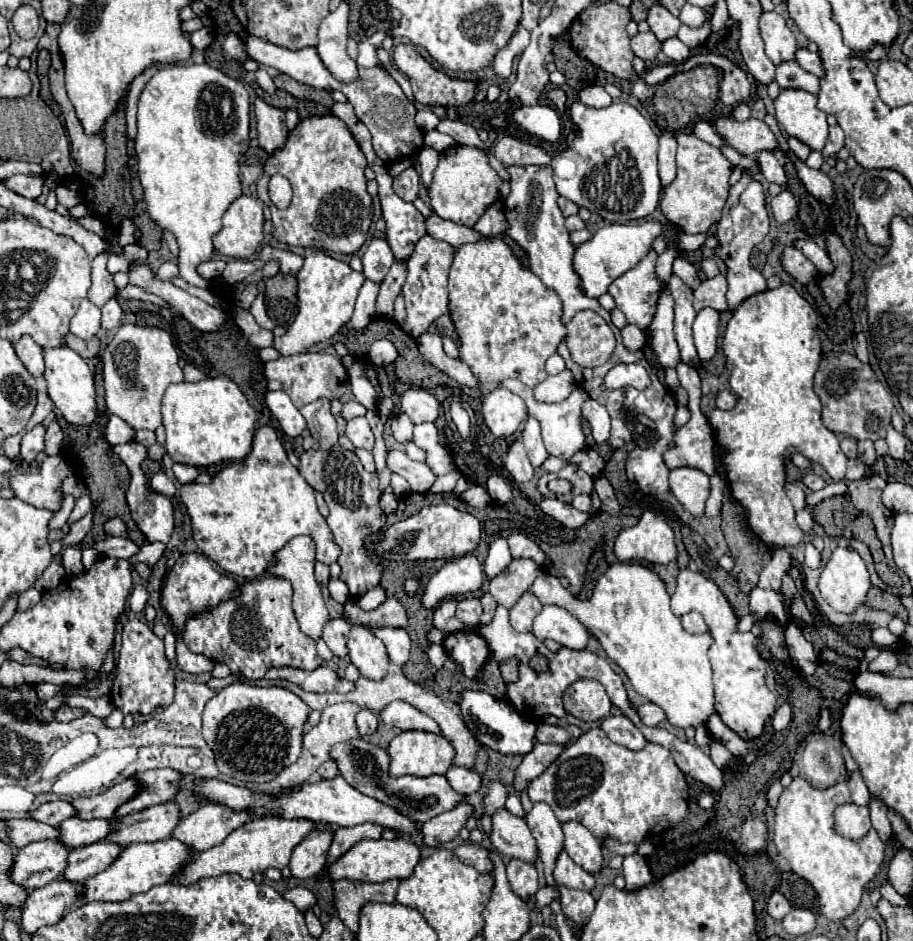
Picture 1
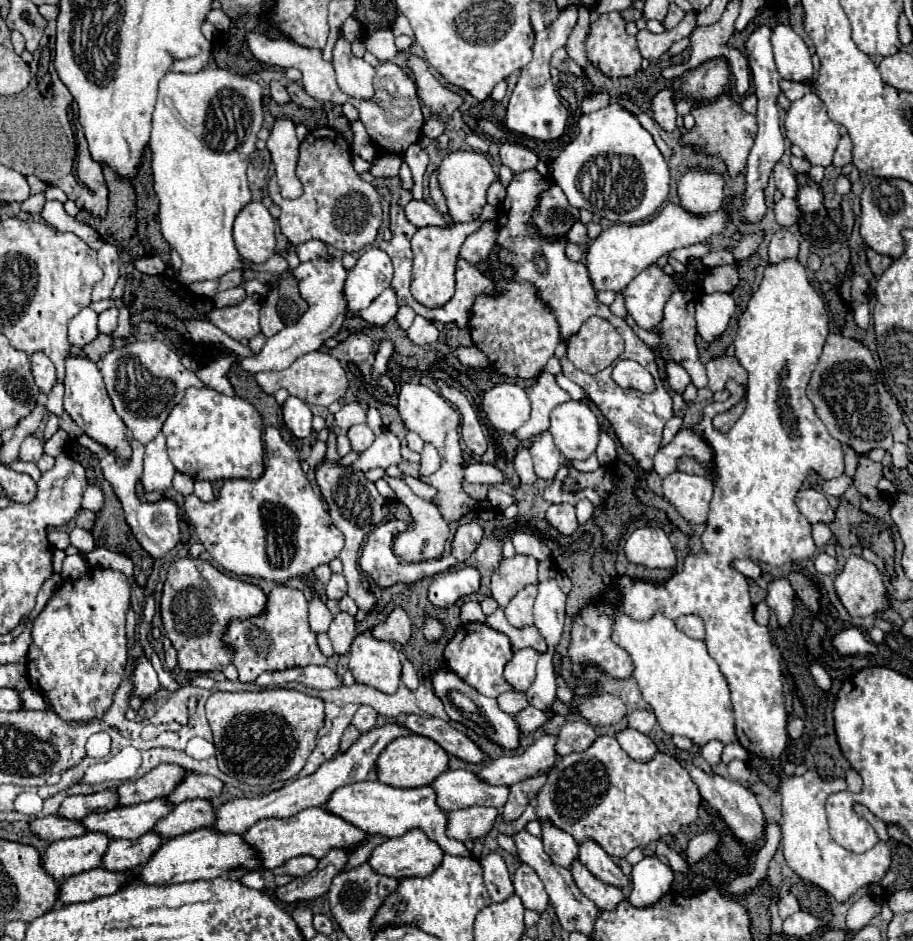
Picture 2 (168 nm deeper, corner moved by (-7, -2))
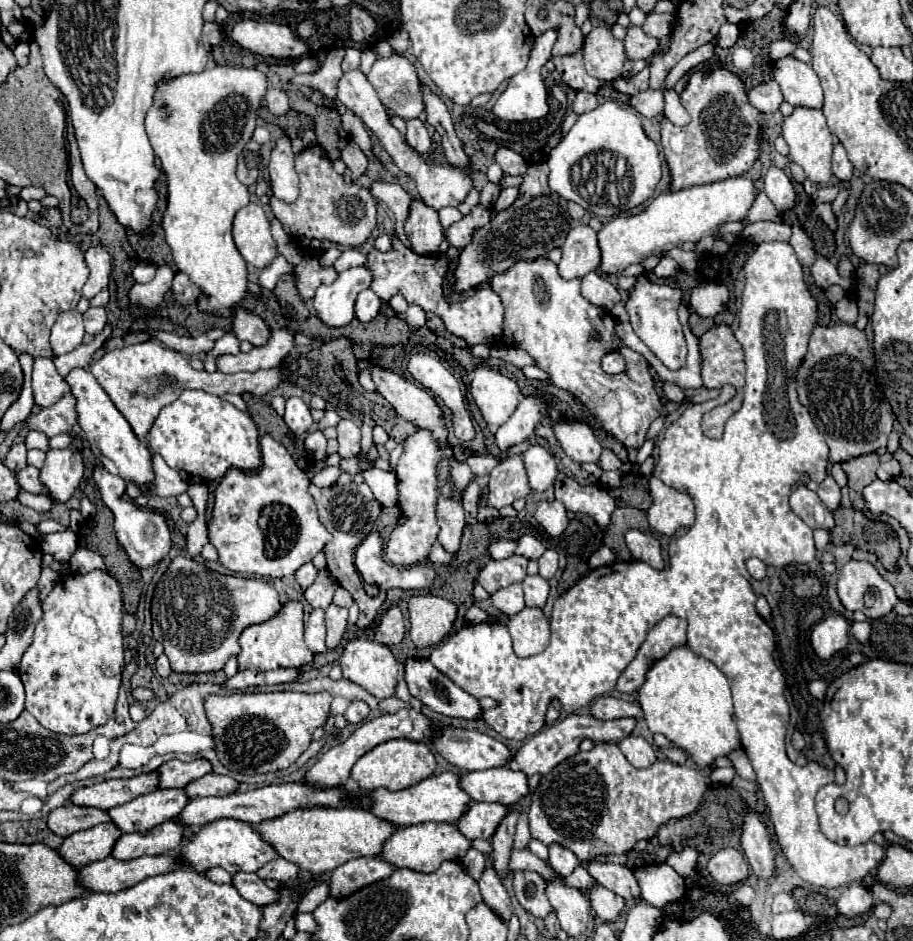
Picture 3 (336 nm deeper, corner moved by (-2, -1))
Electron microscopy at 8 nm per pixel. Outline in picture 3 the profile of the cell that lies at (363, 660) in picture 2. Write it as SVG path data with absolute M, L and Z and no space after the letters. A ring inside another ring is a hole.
M365 638L349 640L339 658L339 666L343 668L345 680L359 684L375 698L389 698L395 694L399 662L385 644Z

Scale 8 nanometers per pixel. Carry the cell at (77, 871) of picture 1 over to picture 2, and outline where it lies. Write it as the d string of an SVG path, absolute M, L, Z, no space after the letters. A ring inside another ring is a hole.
M154 831L138 839L112 839L102 867L108 871L136 871L156 849L160 849L162 841L164 839Z

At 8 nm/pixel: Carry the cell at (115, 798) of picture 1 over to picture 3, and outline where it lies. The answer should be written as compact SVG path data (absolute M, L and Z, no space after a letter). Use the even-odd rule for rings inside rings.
M169 760L157 768L159 772L159 788L185 788L189 782L203 778L207 772L211 772L211 764L207 760L193 760L193 762L181 762L181 760Z

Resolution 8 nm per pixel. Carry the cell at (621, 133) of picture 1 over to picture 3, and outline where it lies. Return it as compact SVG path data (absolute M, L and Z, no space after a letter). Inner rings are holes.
M607 100L607 104L599 104L595 110L581 114L575 126L567 132L567 136L551 150L547 164L551 170L549 188L553 192L557 192L565 200L577 202L587 212L605 218L613 218L621 212L641 206L647 198L653 196L655 186L661 180L661 160L655 142L645 136L639 116L625 110L613 100Z

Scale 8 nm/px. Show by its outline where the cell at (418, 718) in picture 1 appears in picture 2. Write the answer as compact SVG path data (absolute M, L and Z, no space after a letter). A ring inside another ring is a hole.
M408 715L404 719L404 727L408 727L416 735L424 735L432 741L436 741L448 755L456 755L458 759L466 763L486 763L484 751L460 729L454 729L444 719L434 717L420 717L420 715Z

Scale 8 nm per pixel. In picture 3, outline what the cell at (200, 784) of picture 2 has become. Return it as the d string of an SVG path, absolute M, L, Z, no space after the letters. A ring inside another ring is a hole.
M207 774L199 780L193 780L185 786L185 794L189 798L197 798L197 796L225 796L235 792L239 784L229 778L229 776L221 776L221 774Z

